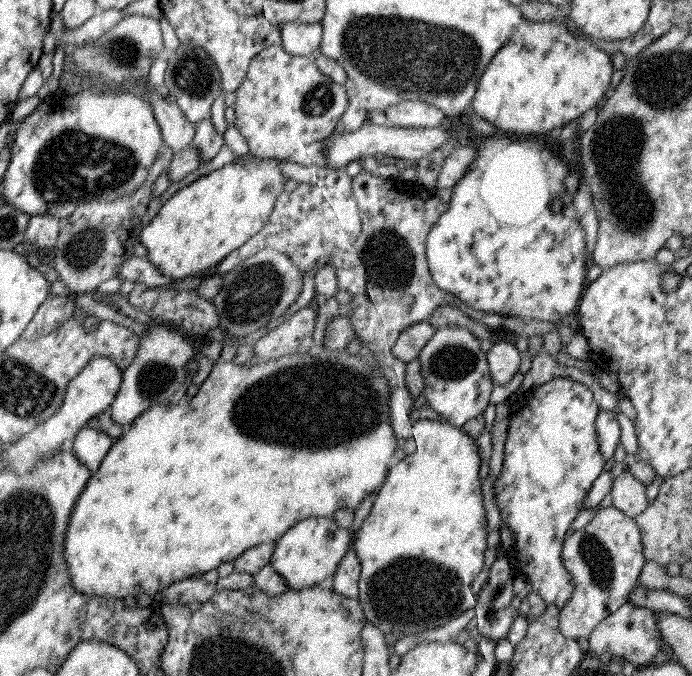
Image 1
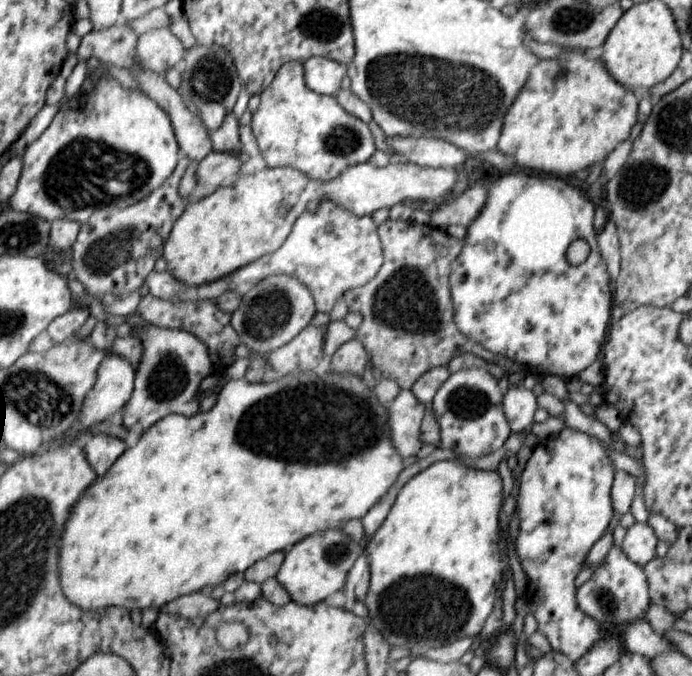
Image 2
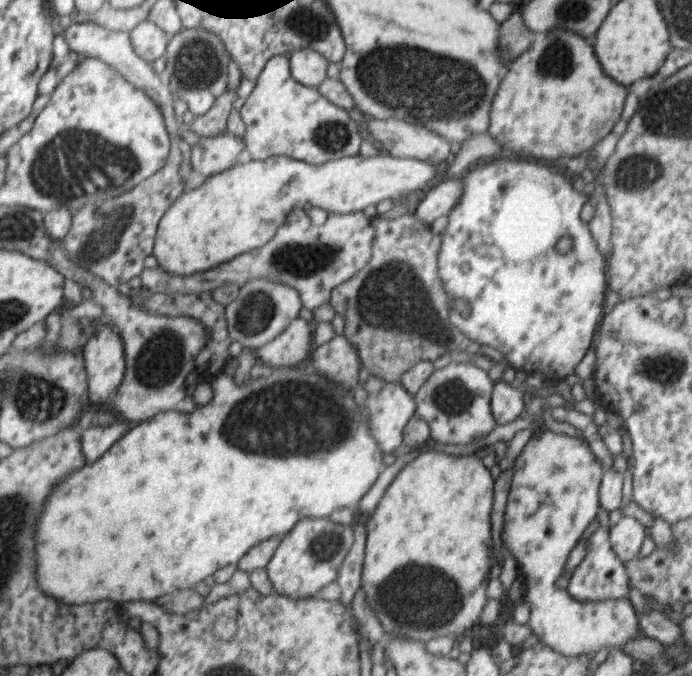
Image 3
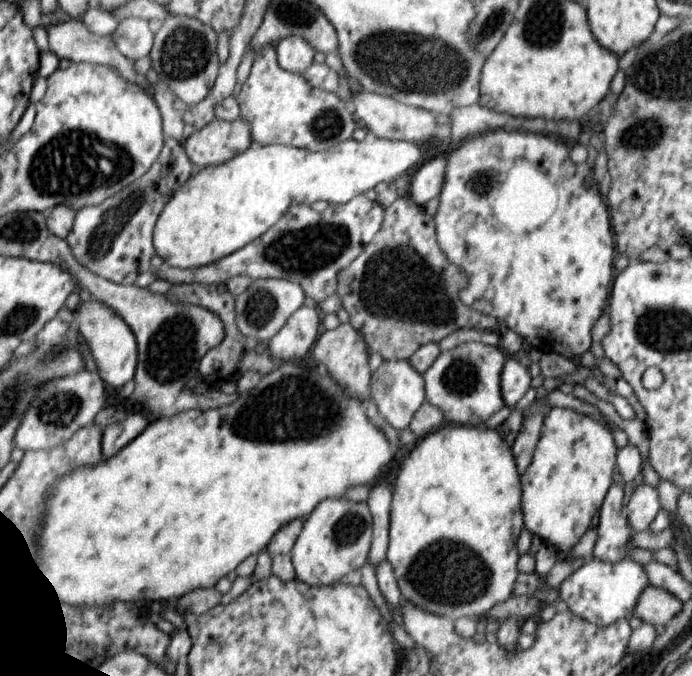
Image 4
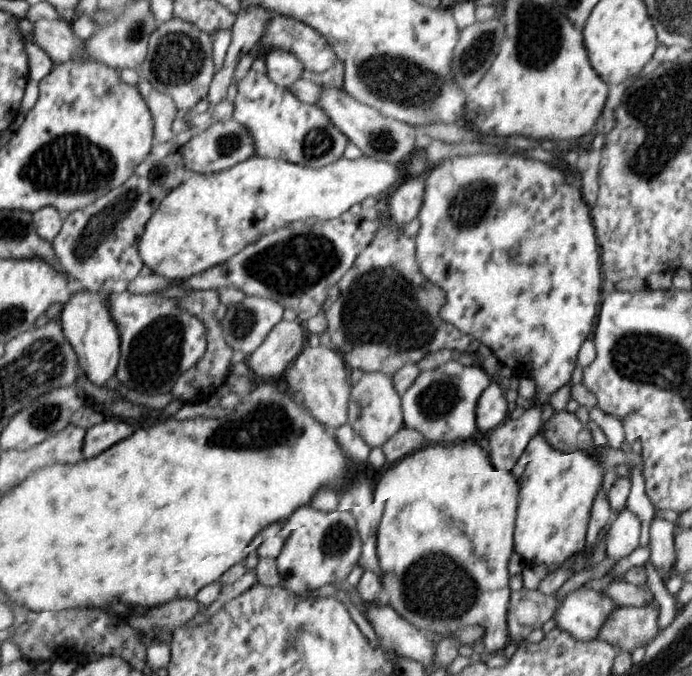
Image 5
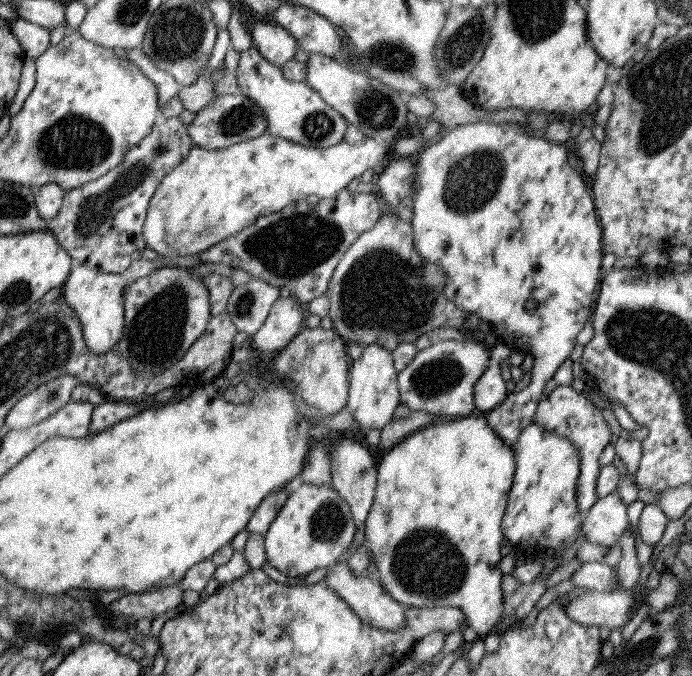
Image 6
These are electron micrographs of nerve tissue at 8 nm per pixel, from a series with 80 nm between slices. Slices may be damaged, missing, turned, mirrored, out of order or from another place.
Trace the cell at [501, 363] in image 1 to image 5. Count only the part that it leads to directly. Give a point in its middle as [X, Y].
[492, 407]

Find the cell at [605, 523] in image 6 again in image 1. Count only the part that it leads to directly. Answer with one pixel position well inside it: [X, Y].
[629, 496]

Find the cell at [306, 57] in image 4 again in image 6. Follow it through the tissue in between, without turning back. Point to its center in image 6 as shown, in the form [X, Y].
[271, 41]

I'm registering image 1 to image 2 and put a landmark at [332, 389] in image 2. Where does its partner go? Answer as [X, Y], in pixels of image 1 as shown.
[319, 372]

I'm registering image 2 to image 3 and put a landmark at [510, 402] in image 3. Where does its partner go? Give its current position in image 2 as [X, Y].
[519, 410]

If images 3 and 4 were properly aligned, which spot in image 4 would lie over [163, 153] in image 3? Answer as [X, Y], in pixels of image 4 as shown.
[159, 150]

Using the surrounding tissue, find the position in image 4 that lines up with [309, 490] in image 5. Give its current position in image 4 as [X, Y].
[333, 474]

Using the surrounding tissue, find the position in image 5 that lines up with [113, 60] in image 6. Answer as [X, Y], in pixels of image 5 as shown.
[113, 80]

